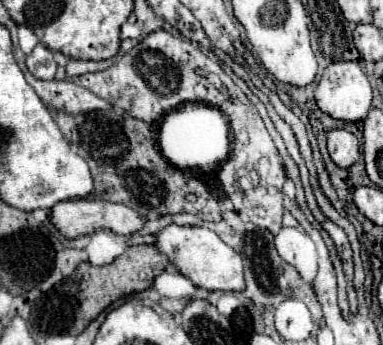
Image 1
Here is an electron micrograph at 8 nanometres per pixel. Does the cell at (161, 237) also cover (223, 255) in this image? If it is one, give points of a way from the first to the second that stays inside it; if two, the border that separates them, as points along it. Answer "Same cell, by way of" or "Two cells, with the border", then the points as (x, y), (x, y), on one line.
Same cell, by way of (192, 249)

